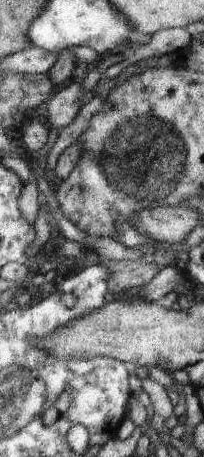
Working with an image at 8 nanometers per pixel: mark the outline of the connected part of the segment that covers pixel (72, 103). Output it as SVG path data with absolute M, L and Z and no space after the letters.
M72 83L58 90L49 101L49 122L60 129L67 126L80 111L90 94L85 92L81 83Z

